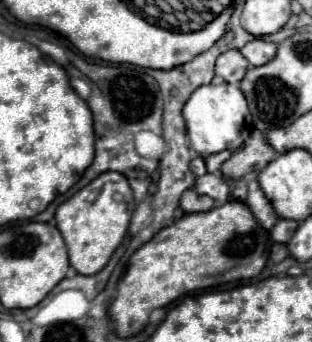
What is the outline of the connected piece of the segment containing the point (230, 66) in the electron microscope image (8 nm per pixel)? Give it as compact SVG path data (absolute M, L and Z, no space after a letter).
M228 50L218 56L216 60L216 76L220 76L224 82L238 84L248 70L248 60L238 50Z

